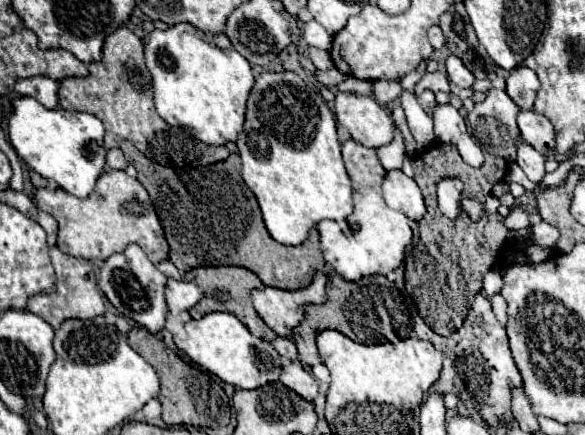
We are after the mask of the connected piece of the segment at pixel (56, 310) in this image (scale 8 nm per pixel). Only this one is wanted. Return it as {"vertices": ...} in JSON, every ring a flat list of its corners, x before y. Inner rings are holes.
{"vertices":[[58,247,50,249,52,265,56,271,56,285,54,293,38,293,28,299,28,311,34,315,40,315,46,323,50,323,54,329,60,327,64,319,76,317,76,319,94,319,96,315,104,313,104,295,100,293,96,285,96,275,92,265,86,259,76,259,70,255,64,255,58,251]]}

